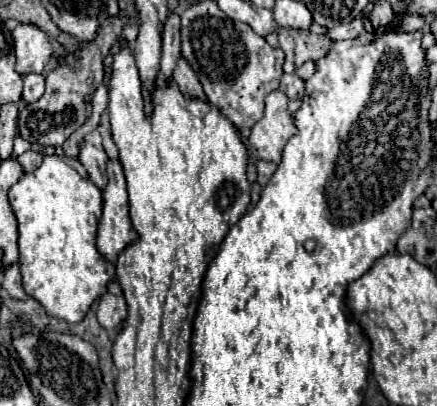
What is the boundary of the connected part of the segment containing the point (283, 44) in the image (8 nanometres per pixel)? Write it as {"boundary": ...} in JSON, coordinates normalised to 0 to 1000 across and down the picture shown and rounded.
{"boundary":[[[638,71],[638,116],[652,131],[657,150],[670,150],[675,165],[689,165],[707,145],[735,145],[753,131],[762,101],[744,86],[725,86],[693,71]]]}

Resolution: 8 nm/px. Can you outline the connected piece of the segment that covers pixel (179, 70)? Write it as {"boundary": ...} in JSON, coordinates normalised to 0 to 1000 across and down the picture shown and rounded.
{"boundary":[[[414,135],[410,150],[405,150],[405,165],[400,165],[400,175],[396,175],[396,195],[405,200],[405,209],[410,209],[410,219],[414,219],[419,229],[442,234],[442,239],[455,239],[455,244],[469,244],[469,229],[465,229],[465,219],[460,219],[460,209],[455,209],[455,195],[446,190],[437,160],[428,155],[428,145],[423,145],[419,135]]]}

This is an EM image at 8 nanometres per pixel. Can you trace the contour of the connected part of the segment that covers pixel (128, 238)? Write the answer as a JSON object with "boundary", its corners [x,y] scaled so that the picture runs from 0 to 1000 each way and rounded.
{"boundary":[[[245,397],[245,436],[249,451],[236,466],[236,534],[227,544],[222,613],[245,643],[263,648],[268,623],[304,599],[314,579],[304,574],[295,544],[295,500],[277,397]]]}

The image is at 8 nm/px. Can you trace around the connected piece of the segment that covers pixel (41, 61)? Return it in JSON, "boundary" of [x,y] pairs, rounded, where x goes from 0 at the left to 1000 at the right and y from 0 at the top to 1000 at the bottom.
{"boundary":[[[43,57],[30,71],[30,101],[39,135],[39,175],[48,185],[98,180],[103,160],[117,150],[121,135],[117,91],[103,76],[94,76],[85,62]]]}

